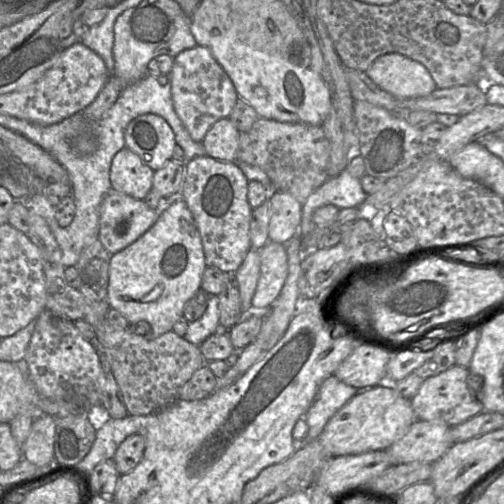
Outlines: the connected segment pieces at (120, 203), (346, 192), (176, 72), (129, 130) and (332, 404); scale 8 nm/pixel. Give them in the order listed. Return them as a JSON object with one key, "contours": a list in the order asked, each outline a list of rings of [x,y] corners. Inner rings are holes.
{"contours":[[[[111,189],[100,207],[99,240],[104,248],[115,254],[142,236],[158,219],[159,210],[151,209],[143,200]]],[[[347,169],[335,177],[329,177],[303,204],[298,234],[303,238],[315,228],[313,215],[319,207],[327,204],[335,205],[339,209],[359,207],[366,198],[367,193],[363,190],[360,179],[351,176]]],[[[197,45],[174,58],[173,69],[167,75],[176,114],[191,138],[202,142],[209,128],[218,120],[228,118],[239,98],[236,89],[210,50]]],[[[140,115],[126,128],[125,147],[136,153],[153,171],[172,160],[175,146],[172,128],[159,115]]],[[[334,375],[326,378],[304,415],[308,424],[305,443],[317,439],[330,418],[358,392],[358,389],[345,384]]]]}

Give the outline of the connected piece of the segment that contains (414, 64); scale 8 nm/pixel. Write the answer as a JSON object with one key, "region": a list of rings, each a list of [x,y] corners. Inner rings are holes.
{"region":[[[400,53],[379,56],[365,72],[380,88],[397,97],[426,96],[437,89],[423,64]]]}

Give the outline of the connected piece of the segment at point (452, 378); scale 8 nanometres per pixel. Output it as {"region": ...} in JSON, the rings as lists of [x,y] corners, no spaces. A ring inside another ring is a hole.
{"region":[[[454,365],[436,376],[424,379],[417,394],[410,400],[417,420],[453,427],[484,411],[482,402],[471,396],[467,383],[470,373],[468,367]]]}

